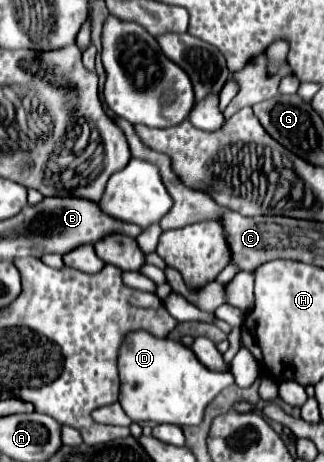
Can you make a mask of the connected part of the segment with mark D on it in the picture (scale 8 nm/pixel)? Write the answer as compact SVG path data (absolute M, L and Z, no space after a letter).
M133 332L125 338L119 354L121 396L119 402L133 422L155 422L175 426L197 426L205 407L227 386L233 384L231 372L205 368L191 348L181 342L155 338L147 332Z

